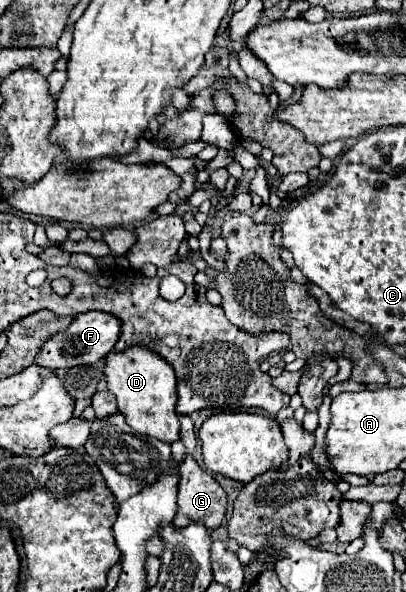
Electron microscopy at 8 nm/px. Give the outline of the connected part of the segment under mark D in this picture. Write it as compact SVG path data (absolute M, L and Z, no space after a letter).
M127 348L127 352L109 352L105 358L105 376L109 392L115 394L119 412L125 416L127 424L145 436L153 436L161 442L173 444L179 440L181 426L175 412L177 388L173 368L149 348Z

